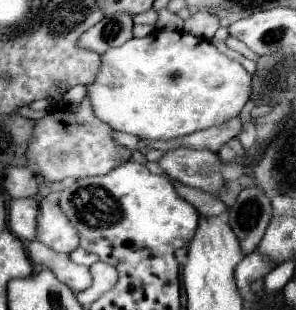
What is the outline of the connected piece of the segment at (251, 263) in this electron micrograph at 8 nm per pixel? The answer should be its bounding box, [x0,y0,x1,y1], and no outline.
[236,250,276,288]

